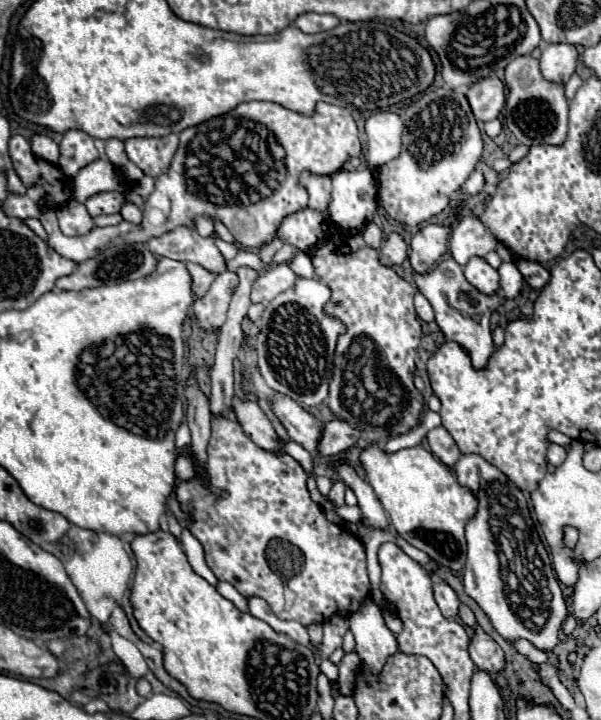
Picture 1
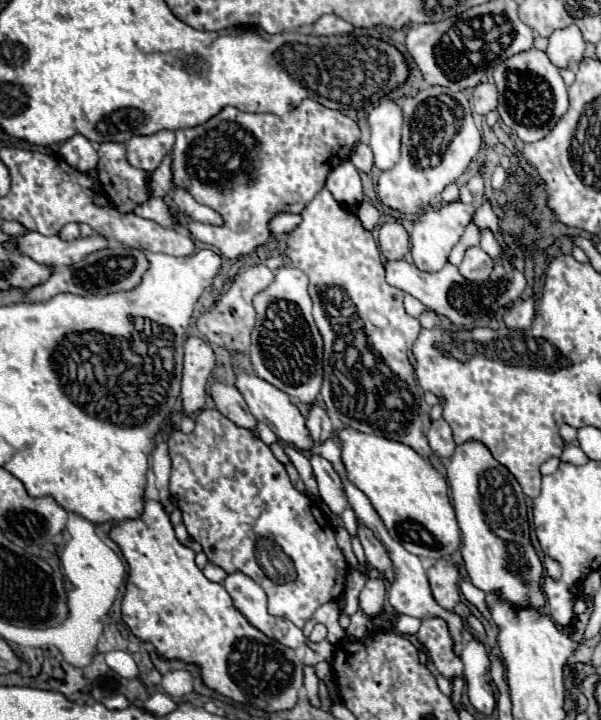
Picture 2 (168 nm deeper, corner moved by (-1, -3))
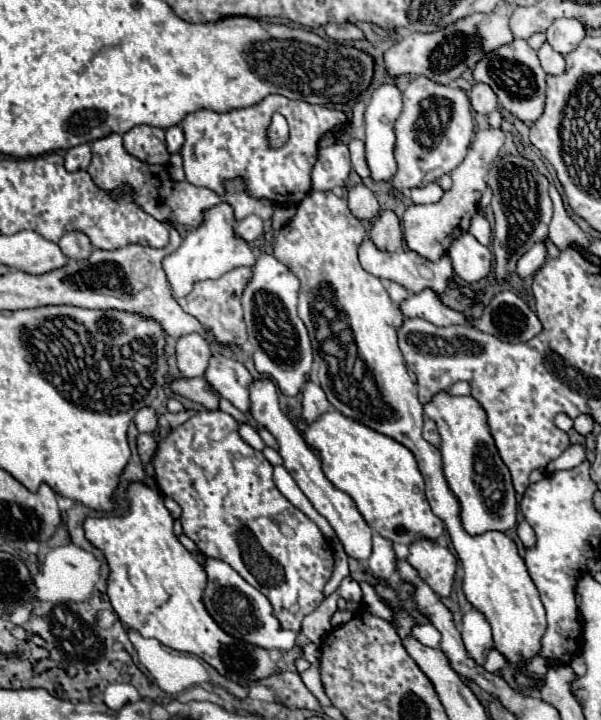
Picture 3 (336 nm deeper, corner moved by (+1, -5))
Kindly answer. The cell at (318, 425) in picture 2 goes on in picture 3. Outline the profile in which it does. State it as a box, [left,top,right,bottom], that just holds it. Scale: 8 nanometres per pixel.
[302,381,332,419]

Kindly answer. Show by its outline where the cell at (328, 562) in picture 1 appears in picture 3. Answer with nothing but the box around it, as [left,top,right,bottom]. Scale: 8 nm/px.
[154,411,334,633]

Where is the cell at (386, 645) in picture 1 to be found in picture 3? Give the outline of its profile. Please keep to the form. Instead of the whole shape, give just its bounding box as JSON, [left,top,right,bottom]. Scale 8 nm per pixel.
[368,533,396,579]

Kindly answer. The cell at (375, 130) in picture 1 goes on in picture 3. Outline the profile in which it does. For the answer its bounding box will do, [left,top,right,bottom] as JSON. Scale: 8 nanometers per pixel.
[366,83,402,181]

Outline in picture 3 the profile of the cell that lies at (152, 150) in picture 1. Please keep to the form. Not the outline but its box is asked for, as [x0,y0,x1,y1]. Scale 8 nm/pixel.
[124,125,170,165]

